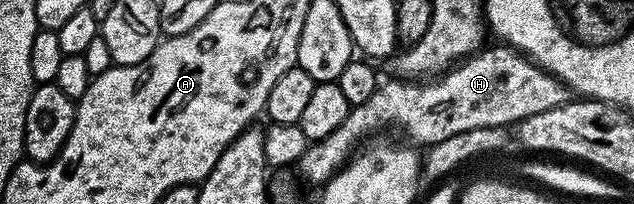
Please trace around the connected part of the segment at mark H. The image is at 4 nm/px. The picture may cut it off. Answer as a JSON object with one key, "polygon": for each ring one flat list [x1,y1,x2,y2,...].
{"polygon":[[482,47,436,78,424,82,414,82,409,78,389,78,386,84,385,81,378,83,375,94,371,94,367,102,350,107,339,130,331,130,327,138,306,147,305,153,295,165,300,179,304,183,306,180,309,184,324,186,354,155,358,147,357,140,388,124,398,128,406,136,406,141,417,146,432,146,467,130,516,126,522,120,531,118,531,114,543,114,543,110,555,110,569,103,571,89,558,76,552,76,516,48,489,47]]}

